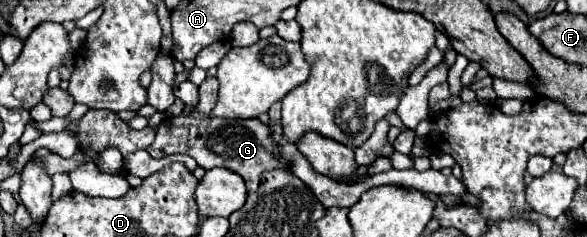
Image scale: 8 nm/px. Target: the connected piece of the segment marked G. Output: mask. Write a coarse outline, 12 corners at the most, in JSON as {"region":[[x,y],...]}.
{"region":[[166,116],[148,154],[240,174],[288,168],[260,120]]}

